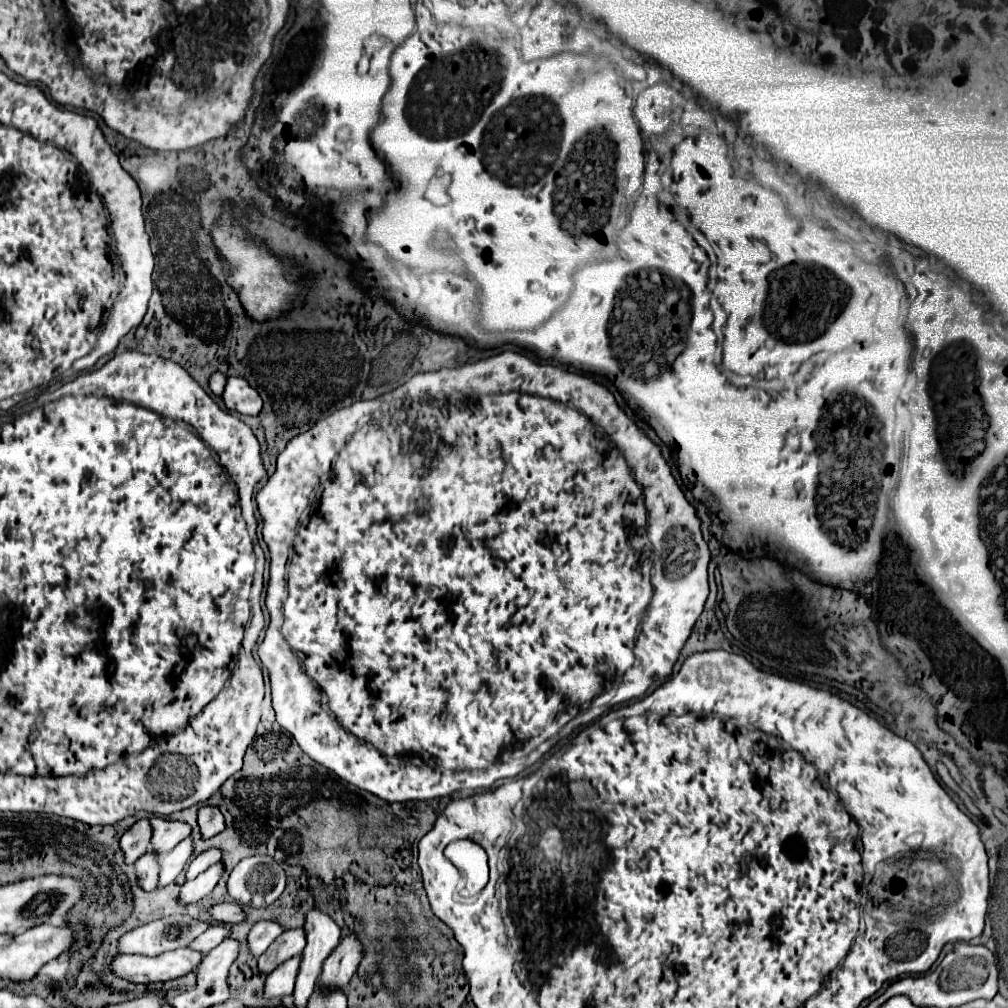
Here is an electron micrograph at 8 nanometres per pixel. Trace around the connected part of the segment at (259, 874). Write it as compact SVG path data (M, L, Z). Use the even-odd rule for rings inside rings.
M248 857L240 861L226 883L228 895L250 907L268 907L284 891L286 877L272 857Z

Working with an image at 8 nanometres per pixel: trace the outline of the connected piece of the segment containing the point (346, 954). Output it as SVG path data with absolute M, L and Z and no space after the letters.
M346 935L340 945L332 951L332 955L324 961L322 975L320 975L320 985L326 991L336 991L344 989L352 975L358 969L358 963L362 959L362 945L354 935Z

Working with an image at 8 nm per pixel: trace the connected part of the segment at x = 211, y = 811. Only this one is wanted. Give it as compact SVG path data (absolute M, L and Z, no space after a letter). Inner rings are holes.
M204 805L198 809L198 825L200 825L202 839L210 839L224 831L224 817L218 807Z

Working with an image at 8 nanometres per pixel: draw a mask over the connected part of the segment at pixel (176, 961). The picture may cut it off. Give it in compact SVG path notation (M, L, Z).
M188 947L160 953L156 957L118 953L112 959L110 969L116 977L132 983L158 983L190 973L200 961L202 953L192 951Z

